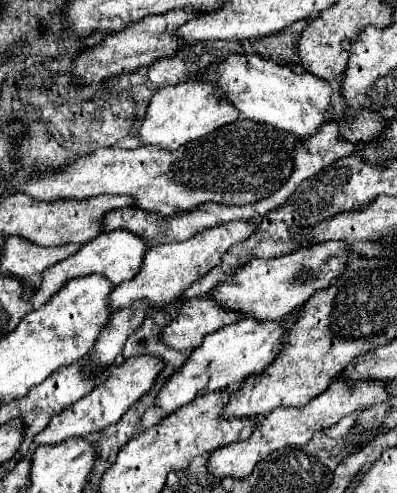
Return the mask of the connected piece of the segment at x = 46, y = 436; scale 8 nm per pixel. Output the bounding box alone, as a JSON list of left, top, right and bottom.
[34,355,164,445]

